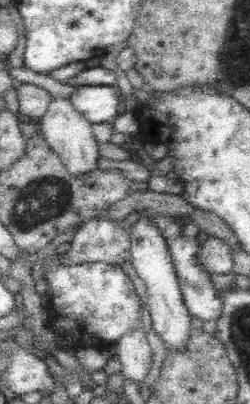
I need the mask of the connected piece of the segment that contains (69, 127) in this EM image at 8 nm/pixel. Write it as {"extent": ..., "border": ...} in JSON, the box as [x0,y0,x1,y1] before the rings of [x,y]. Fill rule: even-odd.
{"extent":[40,96,102,177],"border":[[[51,96],[46,112],[40,117],[40,123],[44,140],[59,156],[63,168],[70,175],[84,177],[98,167],[98,160],[102,160],[102,158],[98,155],[98,142],[94,139],[92,123],[83,118],[68,97]]]}

